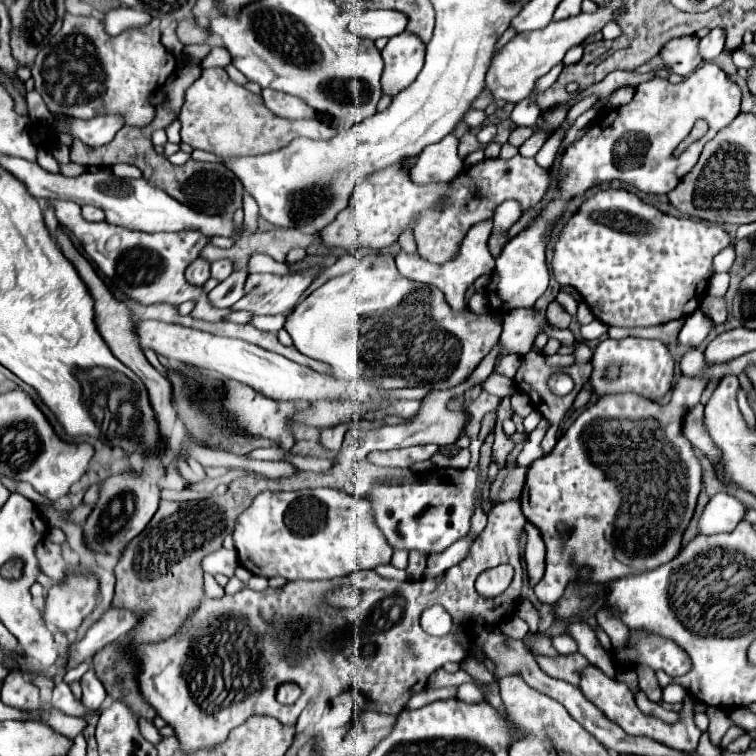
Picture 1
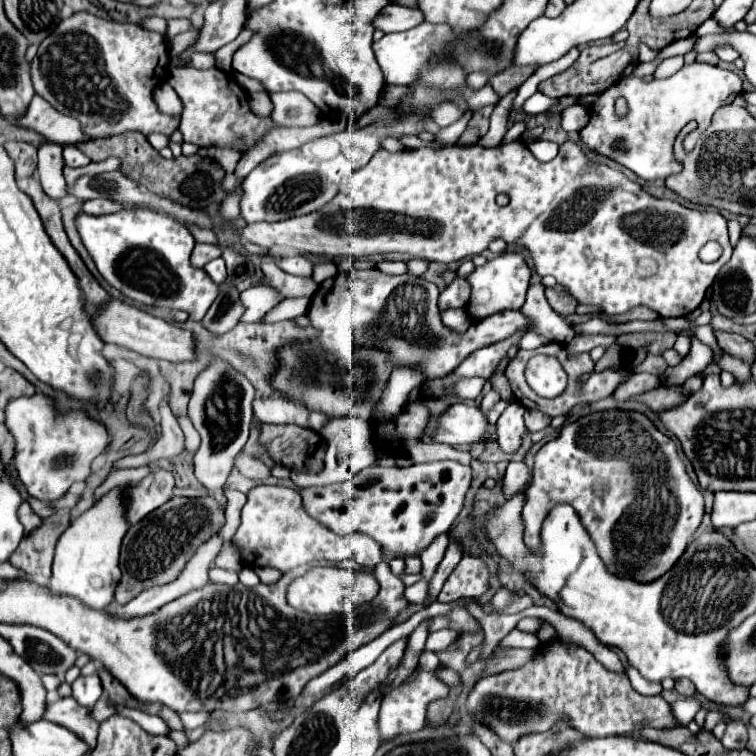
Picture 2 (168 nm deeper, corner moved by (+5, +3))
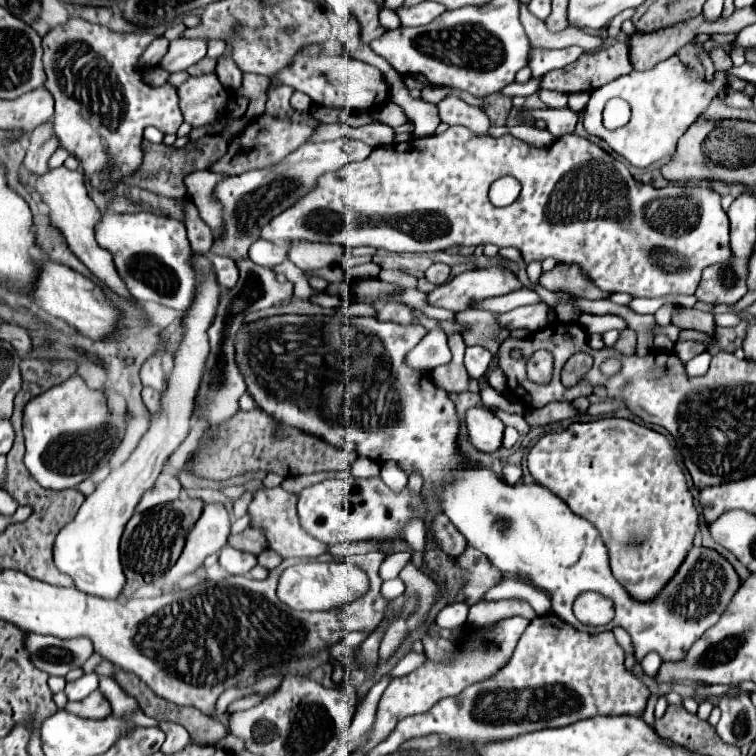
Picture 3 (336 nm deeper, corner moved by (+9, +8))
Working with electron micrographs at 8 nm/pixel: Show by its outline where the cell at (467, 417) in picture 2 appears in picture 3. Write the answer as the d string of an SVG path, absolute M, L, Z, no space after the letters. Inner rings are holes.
M487 408L467 410L469 438L481 452L495 452L501 448L505 424Z

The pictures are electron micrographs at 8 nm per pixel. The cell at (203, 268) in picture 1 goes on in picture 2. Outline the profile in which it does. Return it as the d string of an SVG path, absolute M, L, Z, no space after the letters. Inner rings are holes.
M197 243L193 253L191 253L191 263L193 267L205 267L205 263L213 261L215 257L221 257L221 249L219 247L213 247L213 245L203 245L203 243Z

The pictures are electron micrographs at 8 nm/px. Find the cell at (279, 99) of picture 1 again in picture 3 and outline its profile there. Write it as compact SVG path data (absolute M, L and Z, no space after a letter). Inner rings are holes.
M293 92L293 96L291 96L291 106L293 106L295 110L309 110L311 98L309 98L307 94L303 94L303 92Z

